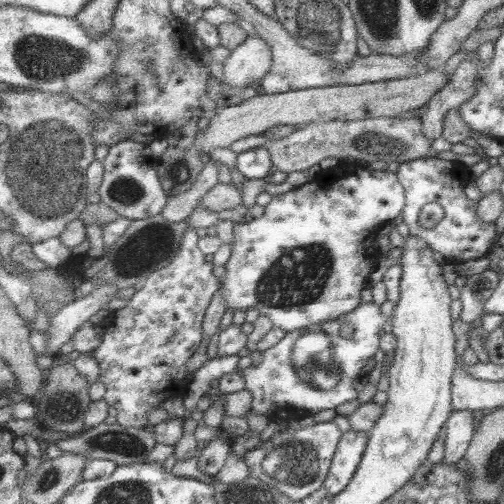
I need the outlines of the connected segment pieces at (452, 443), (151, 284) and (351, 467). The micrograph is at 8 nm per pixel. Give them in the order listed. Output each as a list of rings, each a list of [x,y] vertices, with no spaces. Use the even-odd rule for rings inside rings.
[[[453,410],[444,426],[447,429],[444,464],[462,465],[465,452],[475,433],[474,415],[470,410]]]
[[[187,228],[179,252],[169,266],[150,274],[144,288],[128,299],[126,307],[112,311],[105,319],[102,343],[89,355],[99,364],[99,380],[106,384],[104,400],[117,410],[117,420],[124,427],[146,427],[151,410],[160,408],[162,401],[172,397],[185,398],[188,384],[194,372],[188,369],[188,361],[203,340],[202,325],[206,309],[221,288],[222,278],[214,276],[214,266],[206,262],[198,247],[200,236],[194,228]]]
[[[348,430],[342,434],[324,482],[327,494],[338,495],[348,487],[368,444],[368,433]]]

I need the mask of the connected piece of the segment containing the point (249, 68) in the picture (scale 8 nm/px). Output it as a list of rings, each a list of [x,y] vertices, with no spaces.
[[[255,33],[248,35],[225,59],[224,82],[240,90],[256,86],[270,71],[272,61],[270,46]]]

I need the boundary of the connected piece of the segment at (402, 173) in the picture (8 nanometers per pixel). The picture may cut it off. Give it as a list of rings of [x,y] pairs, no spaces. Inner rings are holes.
[[[429,156],[400,163],[397,170],[397,177],[405,190],[403,222],[408,225],[410,235],[424,240],[432,251],[441,253],[446,262],[453,264],[486,257],[495,245],[495,223],[477,220],[477,202],[469,200],[465,194],[464,188],[470,174],[470,167],[460,161]],[[429,202],[442,205],[446,213],[444,219],[434,228],[422,228],[418,224],[418,216],[422,207]]]

